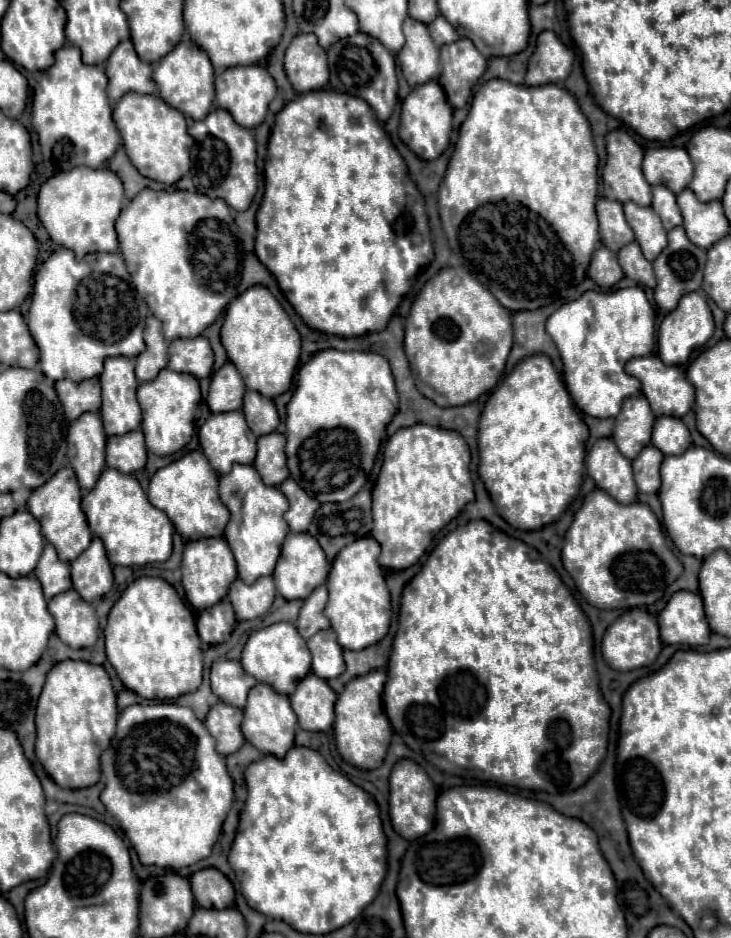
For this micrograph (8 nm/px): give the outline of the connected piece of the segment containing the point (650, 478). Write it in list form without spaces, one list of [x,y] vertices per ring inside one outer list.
[[[655,446],[643,448],[639,456],[633,460],[633,474],[639,492],[655,494],[661,486],[661,476],[659,476],[659,466],[663,462],[663,454]]]

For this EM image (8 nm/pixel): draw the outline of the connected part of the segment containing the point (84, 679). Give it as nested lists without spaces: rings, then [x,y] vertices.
[[[63,660],[47,674],[37,702],[35,754],[47,774],[63,788],[87,788],[99,782],[99,756],[115,734],[117,706],[113,684],[103,666]]]

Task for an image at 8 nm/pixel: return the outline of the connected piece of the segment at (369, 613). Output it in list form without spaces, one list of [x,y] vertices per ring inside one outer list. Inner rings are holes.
[[[363,538],[355,540],[355,544],[347,544],[347,548],[335,556],[325,582],[329,600],[323,614],[329,618],[339,644],[347,650],[359,650],[377,644],[387,634],[391,624],[391,596],[385,586],[383,570],[377,562],[379,550],[381,548],[373,538]]]

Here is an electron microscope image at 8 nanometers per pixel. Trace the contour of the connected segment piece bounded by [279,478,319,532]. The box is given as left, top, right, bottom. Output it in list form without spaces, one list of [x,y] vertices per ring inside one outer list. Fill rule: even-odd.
[[[287,478],[279,488],[289,500],[289,510],[285,512],[285,520],[291,532],[307,532],[315,516],[315,510],[319,508],[319,502],[309,498],[307,492],[303,492],[303,488],[299,488],[299,484],[295,484],[295,480],[291,478]]]

